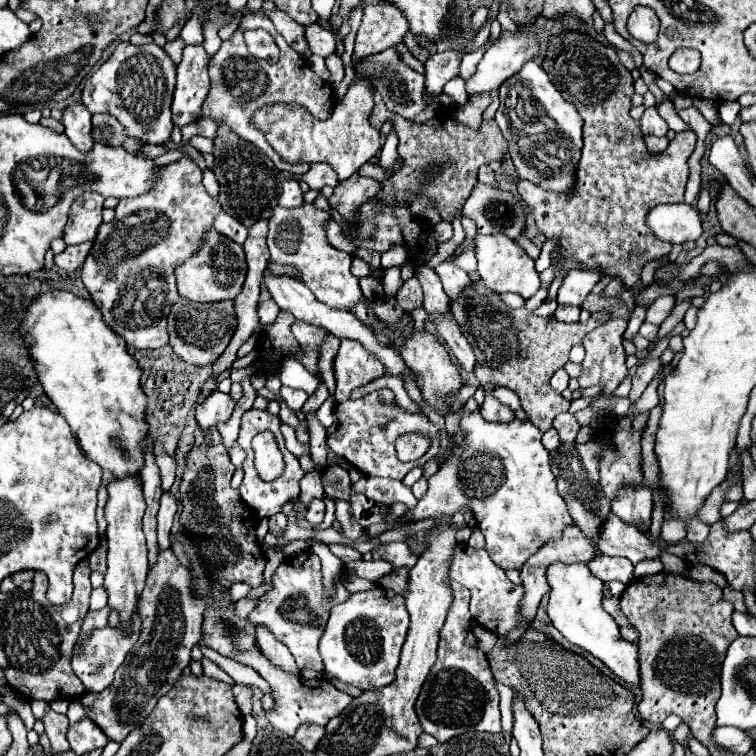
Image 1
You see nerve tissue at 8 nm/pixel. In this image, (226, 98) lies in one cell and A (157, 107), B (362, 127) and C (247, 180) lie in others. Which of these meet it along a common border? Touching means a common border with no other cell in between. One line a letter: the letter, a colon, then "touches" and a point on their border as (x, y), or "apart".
A: apart
B: touches (267, 139)
C: touches (253, 144)

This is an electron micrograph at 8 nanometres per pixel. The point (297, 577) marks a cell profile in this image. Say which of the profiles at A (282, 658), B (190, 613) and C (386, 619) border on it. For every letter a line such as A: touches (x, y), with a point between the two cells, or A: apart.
A: touches (282, 643)
B: apart
C: touches (321, 637)

